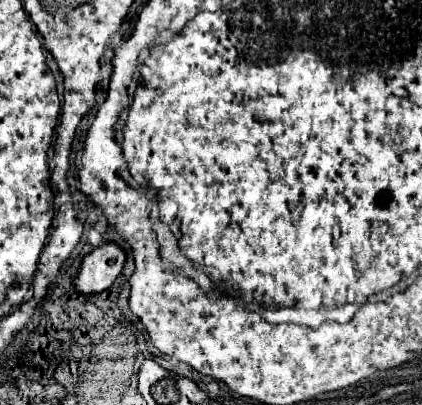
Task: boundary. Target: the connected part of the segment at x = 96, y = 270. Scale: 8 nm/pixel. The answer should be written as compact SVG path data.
M102 244L84 256L82 268L74 276L80 294L98 294L114 284L124 266L124 252L116 244Z

